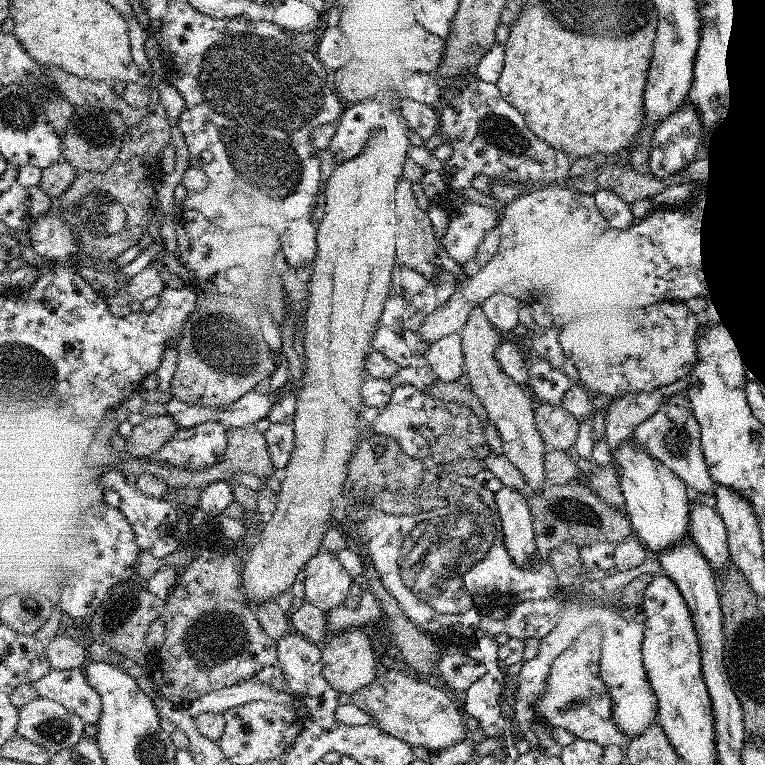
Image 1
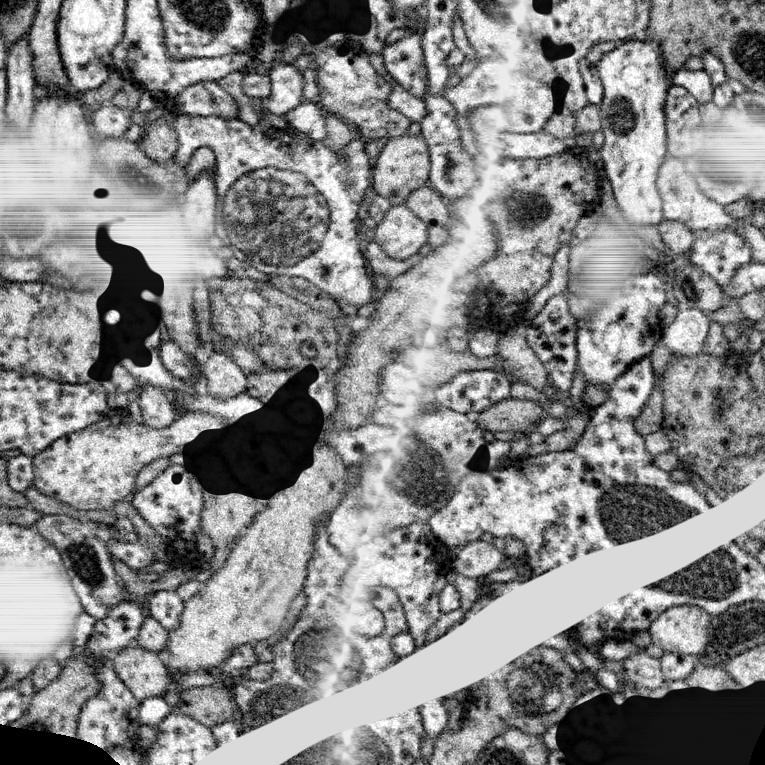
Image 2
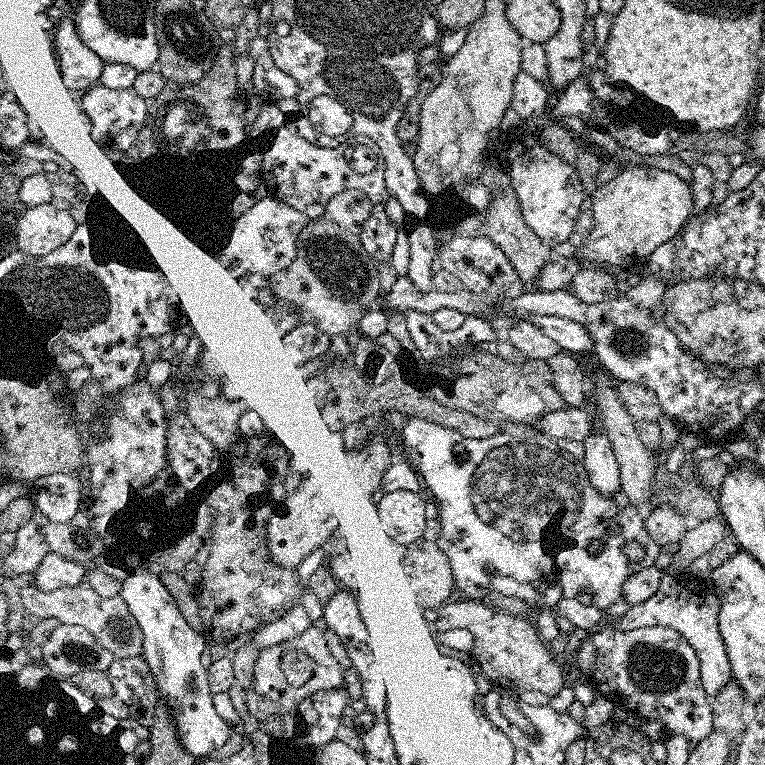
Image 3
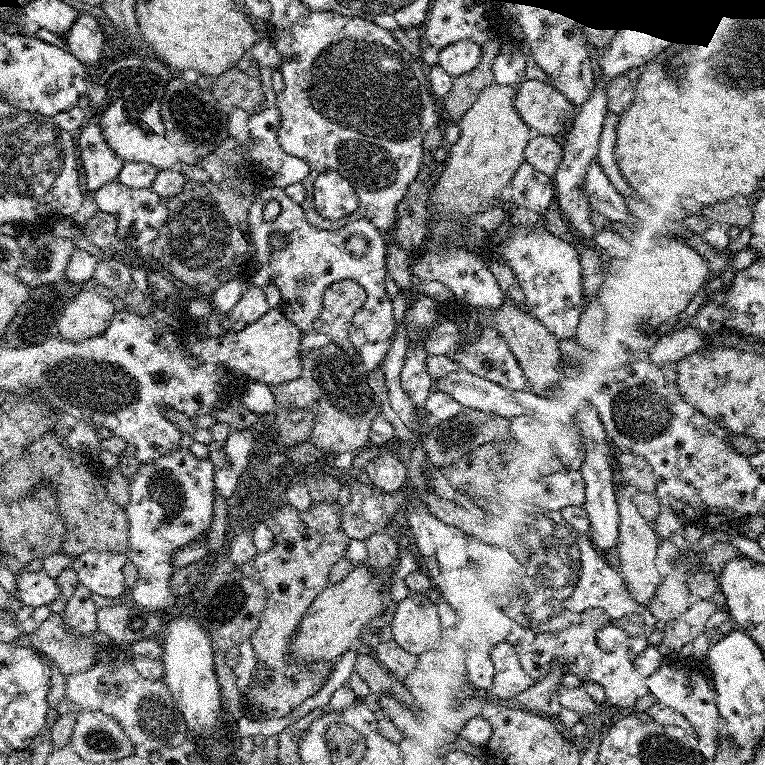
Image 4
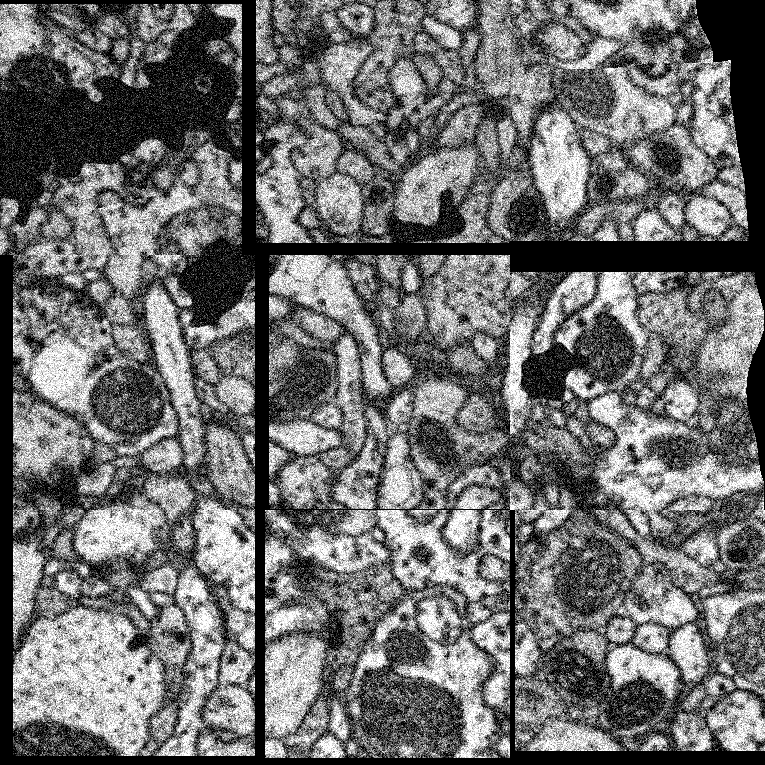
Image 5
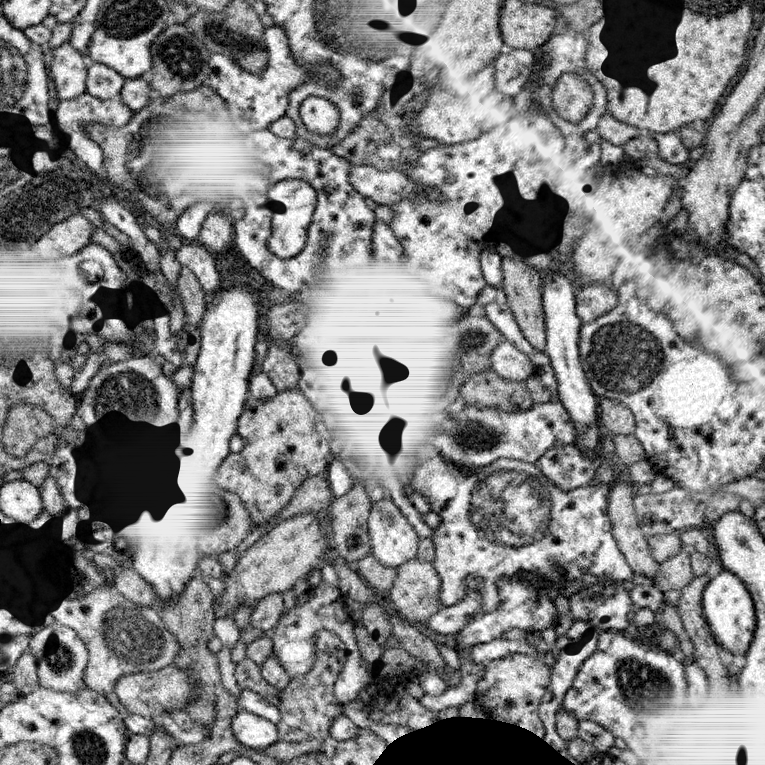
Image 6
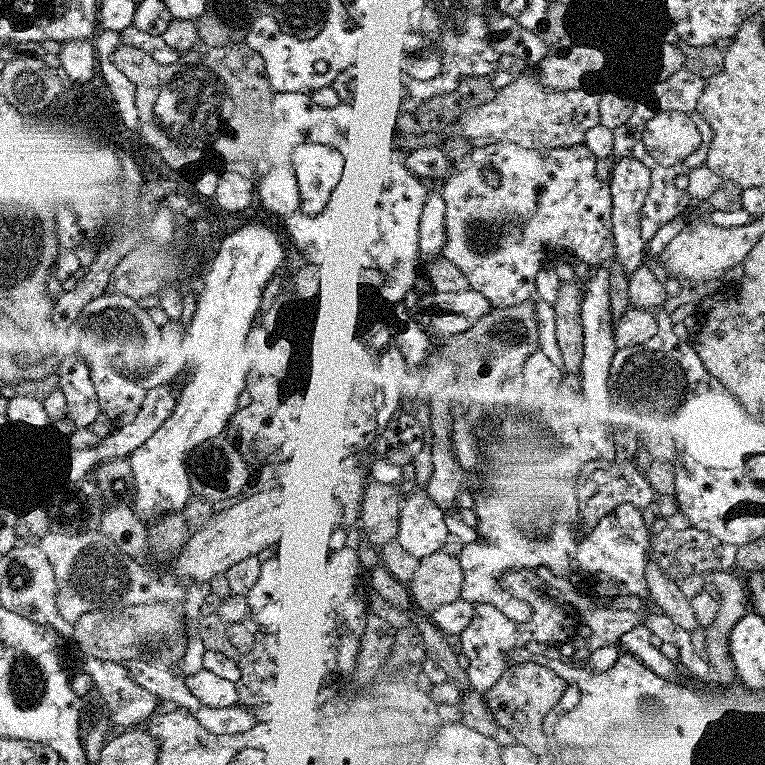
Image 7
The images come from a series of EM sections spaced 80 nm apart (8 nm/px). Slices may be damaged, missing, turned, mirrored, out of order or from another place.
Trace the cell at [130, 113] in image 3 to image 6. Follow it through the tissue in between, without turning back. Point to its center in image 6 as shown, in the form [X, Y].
[74, 116]

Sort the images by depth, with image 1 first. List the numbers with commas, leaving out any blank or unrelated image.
1, 2, 3, 4, 5, 6, 7

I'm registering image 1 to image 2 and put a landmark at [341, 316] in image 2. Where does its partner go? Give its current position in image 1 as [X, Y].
[354, 489]

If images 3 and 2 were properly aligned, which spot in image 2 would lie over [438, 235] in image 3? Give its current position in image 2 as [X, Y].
[301, 504]

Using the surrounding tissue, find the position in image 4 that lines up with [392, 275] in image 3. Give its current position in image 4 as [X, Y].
[386, 367]

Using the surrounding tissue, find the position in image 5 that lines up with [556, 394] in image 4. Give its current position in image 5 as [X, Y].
[209, 437]

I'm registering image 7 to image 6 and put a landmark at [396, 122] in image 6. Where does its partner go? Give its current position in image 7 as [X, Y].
[474, 115]

